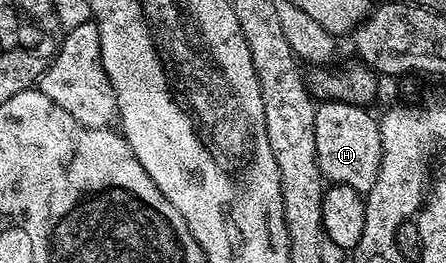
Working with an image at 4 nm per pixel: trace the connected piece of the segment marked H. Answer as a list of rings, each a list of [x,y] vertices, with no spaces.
[[[321,102],[315,112],[315,152],[322,179],[346,185],[361,195],[368,194],[375,184],[381,163],[381,128],[369,112],[366,107],[346,102]]]

